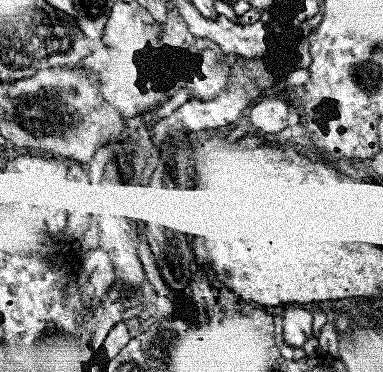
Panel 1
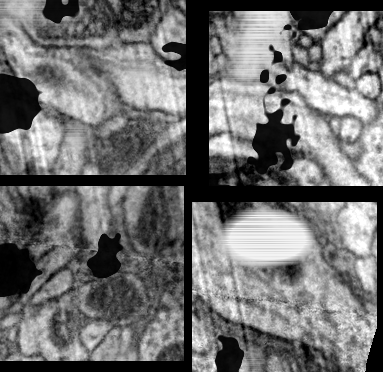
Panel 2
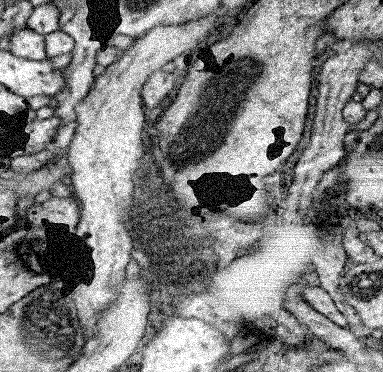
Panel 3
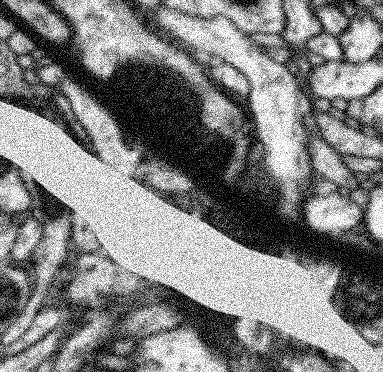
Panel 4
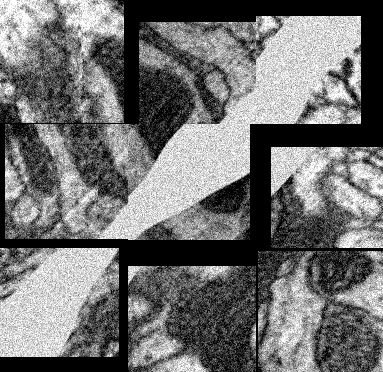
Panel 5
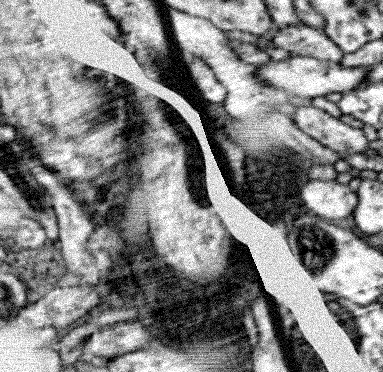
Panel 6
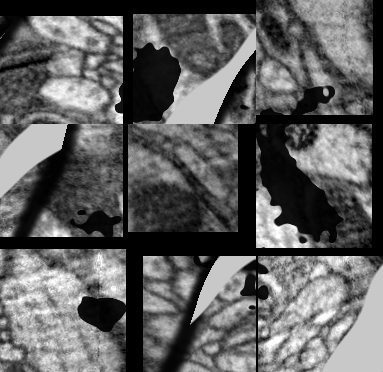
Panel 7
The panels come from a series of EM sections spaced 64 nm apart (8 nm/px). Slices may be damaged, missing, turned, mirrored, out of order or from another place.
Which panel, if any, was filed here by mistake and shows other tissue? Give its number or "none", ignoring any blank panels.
none

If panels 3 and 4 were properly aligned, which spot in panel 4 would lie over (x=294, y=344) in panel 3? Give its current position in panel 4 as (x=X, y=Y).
(x=74, y=359)

